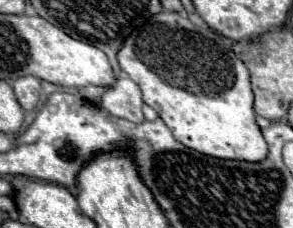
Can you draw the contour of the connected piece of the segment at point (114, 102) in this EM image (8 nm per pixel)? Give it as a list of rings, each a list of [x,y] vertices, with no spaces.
[[[129,77],[117,79],[113,87],[109,87],[101,99],[101,109],[105,109],[113,117],[121,117],[133,123],[143,123],[143,99],[141,89]]]

